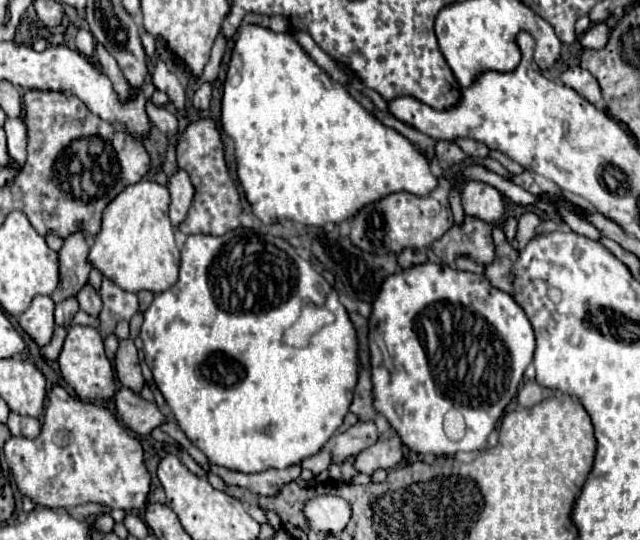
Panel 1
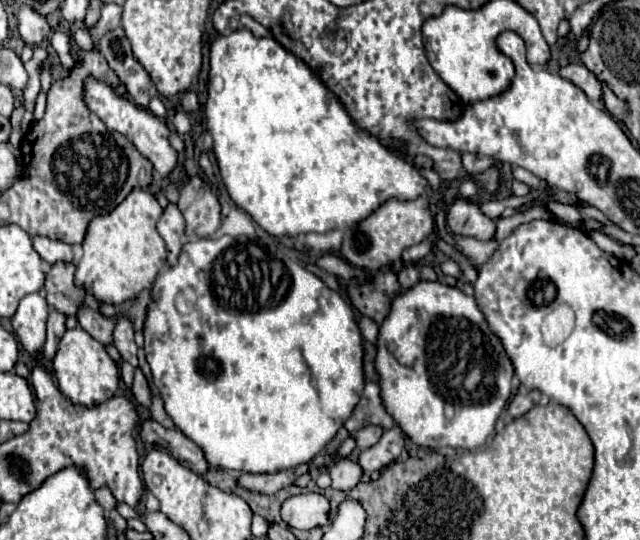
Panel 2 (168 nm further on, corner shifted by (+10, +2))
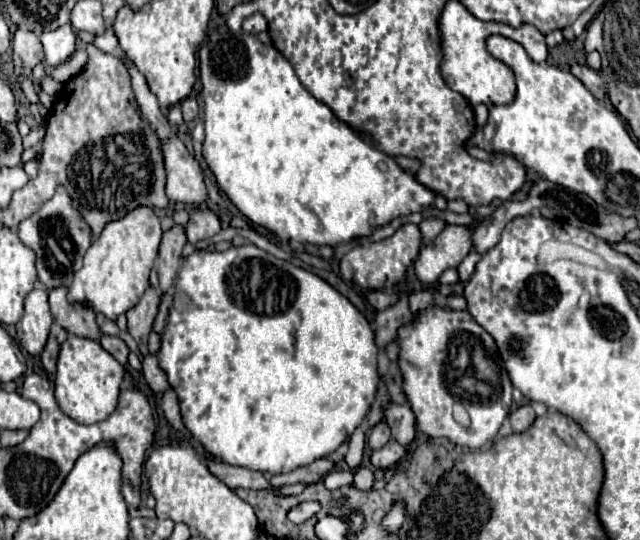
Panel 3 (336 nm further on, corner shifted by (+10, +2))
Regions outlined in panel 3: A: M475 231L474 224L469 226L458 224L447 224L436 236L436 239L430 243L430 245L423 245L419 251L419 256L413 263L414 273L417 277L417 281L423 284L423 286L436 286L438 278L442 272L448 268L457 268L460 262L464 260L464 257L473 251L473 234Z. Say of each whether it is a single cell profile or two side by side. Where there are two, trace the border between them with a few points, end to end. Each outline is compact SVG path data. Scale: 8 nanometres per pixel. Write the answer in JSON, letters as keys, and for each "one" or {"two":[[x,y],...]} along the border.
{"A":"one"}

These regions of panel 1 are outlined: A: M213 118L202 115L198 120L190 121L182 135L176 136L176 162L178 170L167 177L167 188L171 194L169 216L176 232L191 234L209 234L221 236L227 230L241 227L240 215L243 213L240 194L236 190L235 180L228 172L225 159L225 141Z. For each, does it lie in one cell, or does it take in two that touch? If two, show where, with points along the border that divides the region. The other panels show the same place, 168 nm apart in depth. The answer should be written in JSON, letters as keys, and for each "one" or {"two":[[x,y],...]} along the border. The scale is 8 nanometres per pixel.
{"A":{"two":[[179,168],[189,178],[193,187],[193,195],[184,219],[175,227]]}}

